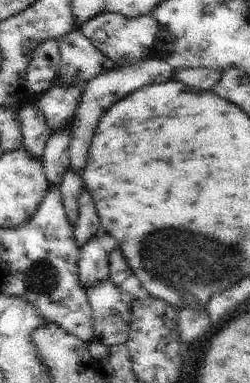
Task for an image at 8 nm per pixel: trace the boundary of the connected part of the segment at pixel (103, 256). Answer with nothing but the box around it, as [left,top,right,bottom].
[80,236,112,292]

